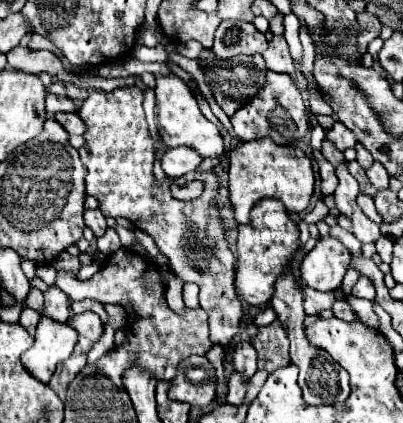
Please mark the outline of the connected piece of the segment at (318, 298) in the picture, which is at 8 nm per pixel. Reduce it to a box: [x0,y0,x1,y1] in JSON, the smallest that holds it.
[303,286,335,316]

